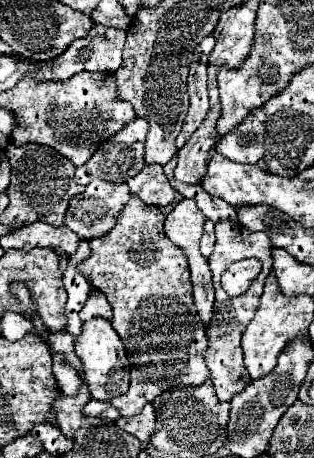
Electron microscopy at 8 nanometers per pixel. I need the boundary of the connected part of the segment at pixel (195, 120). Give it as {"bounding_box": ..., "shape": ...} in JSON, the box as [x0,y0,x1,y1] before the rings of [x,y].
{"bounding_box":[176,56,208,146],"shape":[[[200,56],[190,64],[190,76],[188,76],[188,94],[190,94],[190,108],[184,120],[184,128],[176,138],[176,146],[184,146],[194,130],[202,124],[206,112],[208,112],[208,76],[206,76],[206,64],[208,58]]]}

